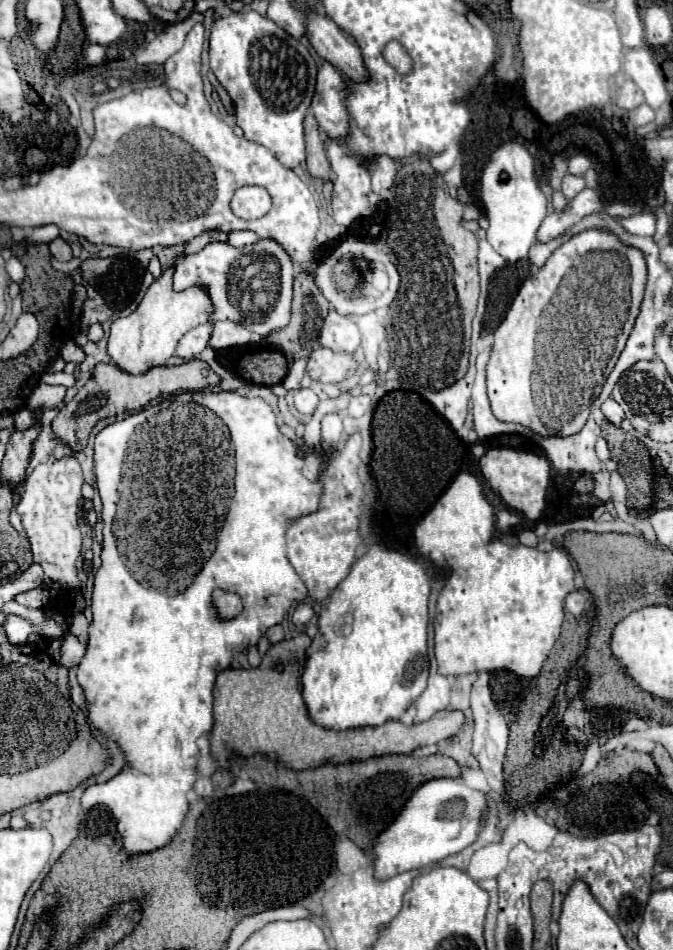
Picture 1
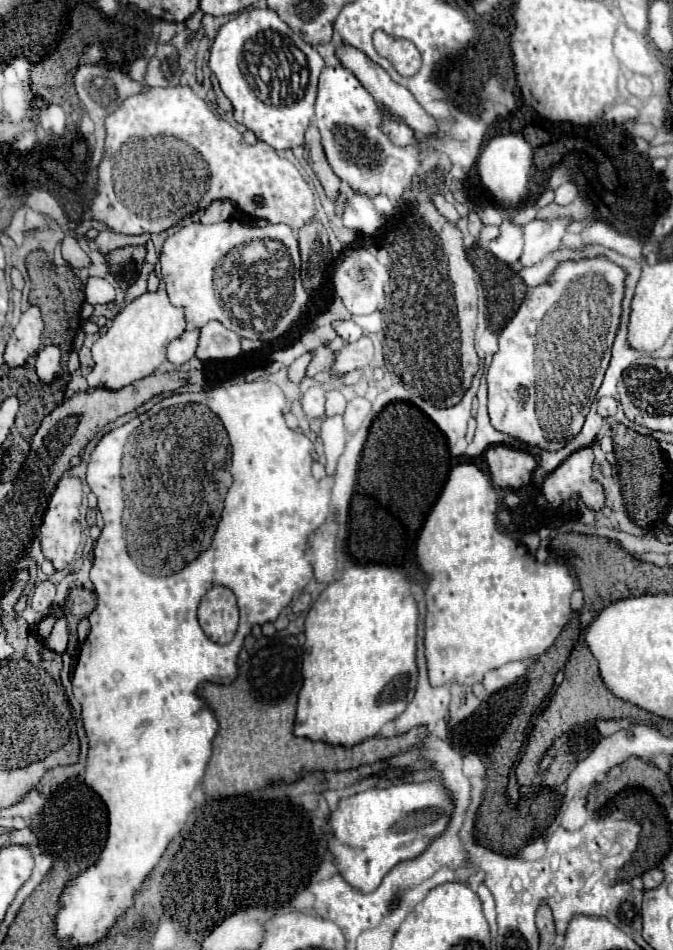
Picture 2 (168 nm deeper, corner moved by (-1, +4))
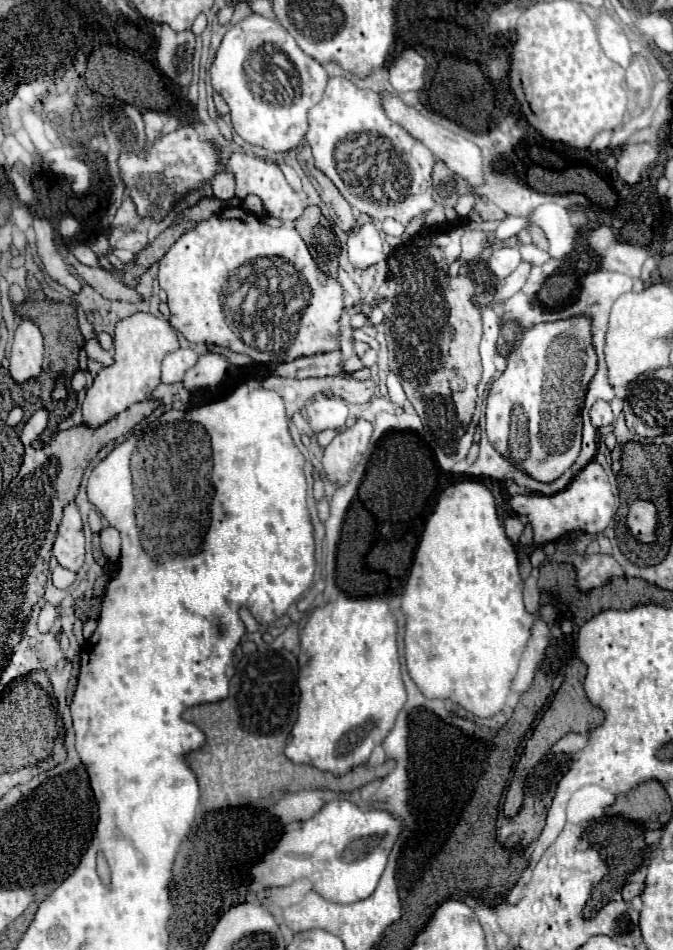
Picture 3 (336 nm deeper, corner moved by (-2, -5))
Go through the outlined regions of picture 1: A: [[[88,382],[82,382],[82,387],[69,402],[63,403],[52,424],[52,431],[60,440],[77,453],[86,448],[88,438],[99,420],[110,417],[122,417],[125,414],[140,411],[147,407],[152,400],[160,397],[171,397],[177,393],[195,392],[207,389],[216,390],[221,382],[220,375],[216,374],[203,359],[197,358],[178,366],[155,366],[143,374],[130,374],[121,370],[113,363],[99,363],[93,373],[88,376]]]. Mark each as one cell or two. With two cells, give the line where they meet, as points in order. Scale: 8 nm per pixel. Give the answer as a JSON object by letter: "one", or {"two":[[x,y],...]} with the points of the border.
{"A":"one"}

